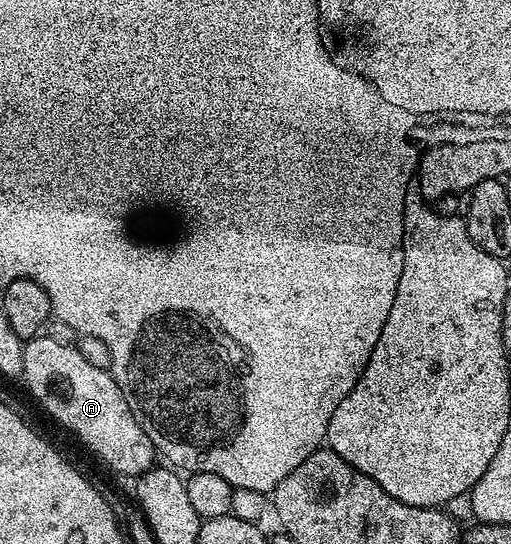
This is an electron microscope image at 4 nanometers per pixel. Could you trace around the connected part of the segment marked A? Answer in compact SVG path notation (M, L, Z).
M40 334L24 343L22 383L27 383L31 396L60 424L68 428L89 451L100 456L109 467L123 476L137 478L156 463L157 453L145 430L137 422L133 410L129 410L129 402L125 402L125 394L117 386L106 367L98 368L83 352L78 352L71 344L63 340L54 340L48 334Z

